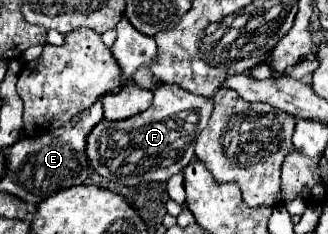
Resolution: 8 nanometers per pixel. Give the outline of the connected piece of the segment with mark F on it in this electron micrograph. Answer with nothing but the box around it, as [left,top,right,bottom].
[88,84,214,186]

